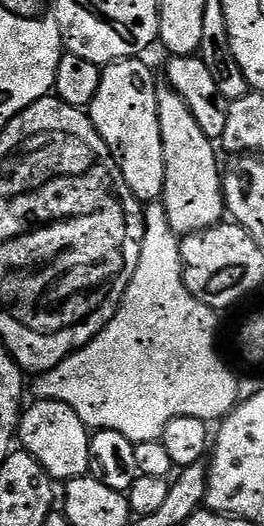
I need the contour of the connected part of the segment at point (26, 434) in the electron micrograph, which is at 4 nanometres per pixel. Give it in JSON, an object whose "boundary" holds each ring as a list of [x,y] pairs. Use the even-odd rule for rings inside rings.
{"boundary":[[[34,400],[23,411],[21,420],[18,421],[17,439],[22,440],[21,447],[44,470],[48,470],[50,477],[56,482],[69,482],[87,475],[91,471],[90,462],[90,438],[91,429],[72,410],[72,406],[64,406],[64,402],[52,402],[51,400]]]}

